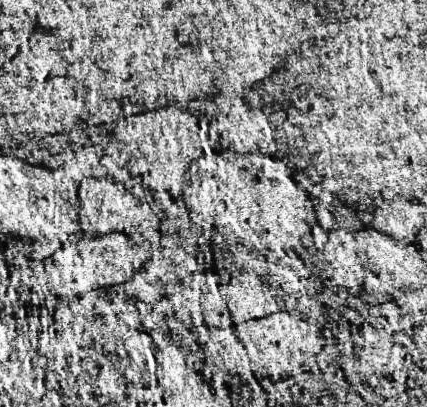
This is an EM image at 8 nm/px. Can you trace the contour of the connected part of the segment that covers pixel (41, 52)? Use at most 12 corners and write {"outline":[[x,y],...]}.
{"outline":[[36,30],[18,56],[32,78],[66,76],[66,62],[54,34]]}

